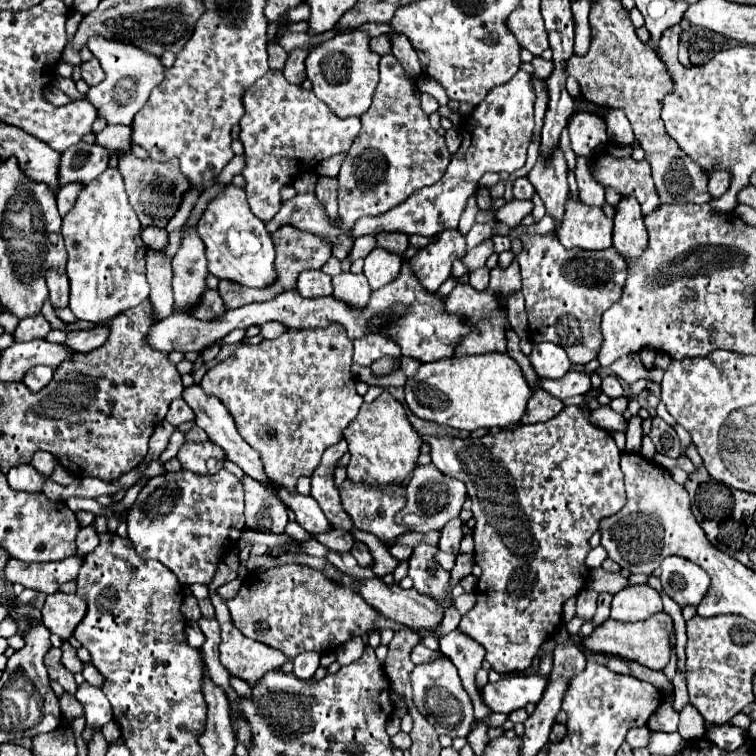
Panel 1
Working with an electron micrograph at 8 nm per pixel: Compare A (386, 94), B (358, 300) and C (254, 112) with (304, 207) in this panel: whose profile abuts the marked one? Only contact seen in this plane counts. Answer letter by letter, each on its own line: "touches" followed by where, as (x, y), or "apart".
A: touches (338, 232)
B: apart
C: touches (275, 214)

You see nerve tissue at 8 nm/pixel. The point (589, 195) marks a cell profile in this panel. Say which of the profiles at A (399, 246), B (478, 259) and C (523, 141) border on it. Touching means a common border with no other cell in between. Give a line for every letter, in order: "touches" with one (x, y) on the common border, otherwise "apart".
A: apart
B: apart
C: apart

